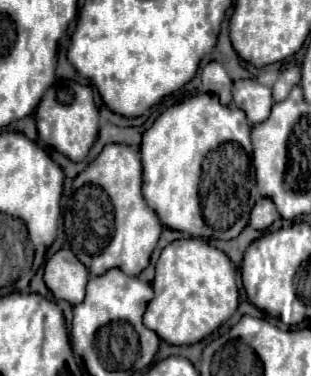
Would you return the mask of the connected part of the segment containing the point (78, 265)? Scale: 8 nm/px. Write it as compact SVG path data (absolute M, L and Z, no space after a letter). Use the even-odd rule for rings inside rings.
M63 246L47 260L43 278L55 298L67 300L69 304L75 306L85 298L89 270L67 246Z

